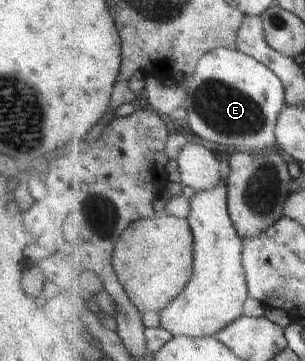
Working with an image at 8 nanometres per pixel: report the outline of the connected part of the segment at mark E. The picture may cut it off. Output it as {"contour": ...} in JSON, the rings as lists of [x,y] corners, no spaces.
{"contour":[[[227,47],[214,49],[200,60],[199,67],[188,86],[187,119],[190,127],[200,133],[206,141],[219,143],[228,150],[266,151],[277,146],[277,124],[280,114],[287,107],[286,87],[279,74],[274,73],[264,62],[250,57],[242,51]]]}

